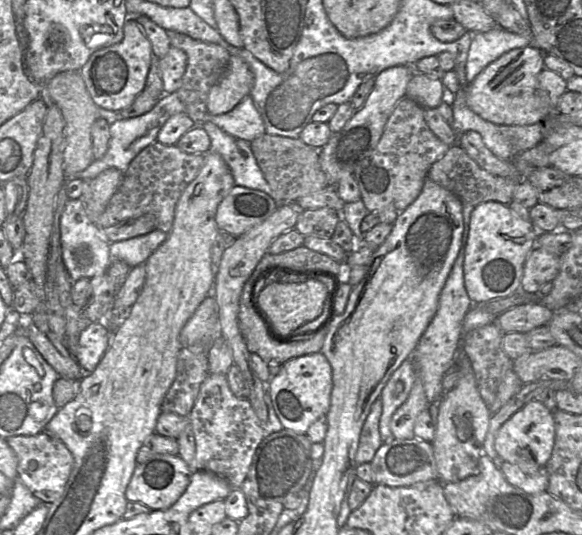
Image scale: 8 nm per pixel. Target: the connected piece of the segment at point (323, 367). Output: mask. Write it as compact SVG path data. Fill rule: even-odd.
M320 351L286 361L278 371L273 371L267 383L272 404L283 428L305 434L309 426L330 408L333 387L332 367Z

